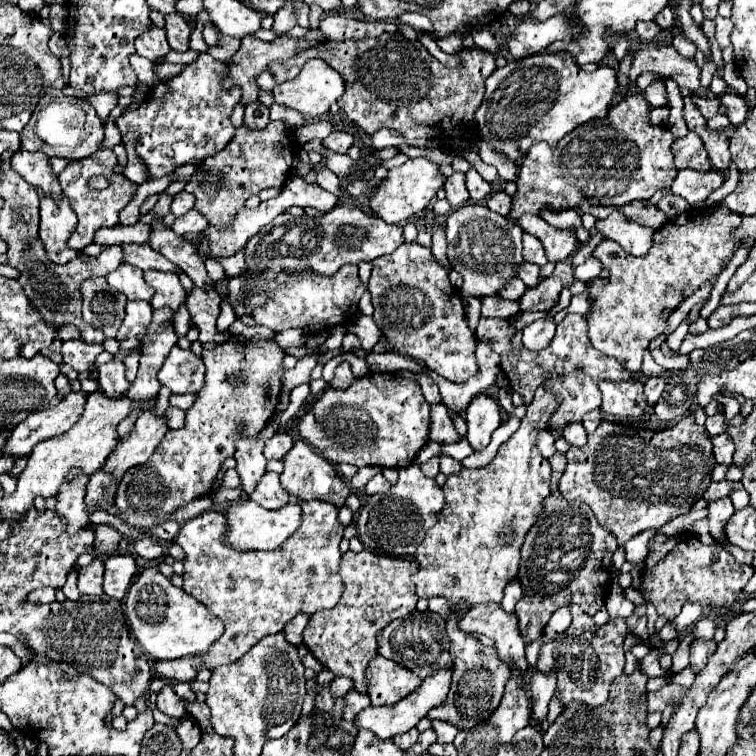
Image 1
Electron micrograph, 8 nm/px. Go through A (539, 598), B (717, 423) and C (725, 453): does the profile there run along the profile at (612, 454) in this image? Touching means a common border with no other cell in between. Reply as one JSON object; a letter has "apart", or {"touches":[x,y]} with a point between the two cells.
{"A":{"touches":[592,513]},"B":{"touches":[706,431]},"C":{"touches":[712,451]}}

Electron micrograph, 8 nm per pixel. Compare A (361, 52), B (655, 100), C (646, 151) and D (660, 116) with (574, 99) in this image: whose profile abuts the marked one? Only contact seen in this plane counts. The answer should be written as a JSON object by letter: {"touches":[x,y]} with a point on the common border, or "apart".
{"A":{"touches":[482,98]},"B":"apart","C":{"touches":[560,139]},"D":"apart"}

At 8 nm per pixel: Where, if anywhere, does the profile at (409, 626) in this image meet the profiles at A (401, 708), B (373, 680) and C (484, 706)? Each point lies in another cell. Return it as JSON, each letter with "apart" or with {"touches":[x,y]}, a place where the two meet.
{"A":{"touches":[436,671]},"B":{"touches":[400,665]},"C":{"touches":[449,643]}}

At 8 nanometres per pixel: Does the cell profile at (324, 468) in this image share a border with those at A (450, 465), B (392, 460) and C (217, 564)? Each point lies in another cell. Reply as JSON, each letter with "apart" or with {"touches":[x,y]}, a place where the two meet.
{"A":"apart","B":{"touches":[318,452]},"C":{"touches":[320,500]}}

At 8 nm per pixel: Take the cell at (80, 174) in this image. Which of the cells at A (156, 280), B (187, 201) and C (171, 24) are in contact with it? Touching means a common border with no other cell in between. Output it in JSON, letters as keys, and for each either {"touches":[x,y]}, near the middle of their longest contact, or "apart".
{"A":"apart","B":"apart","C":"apart"}

